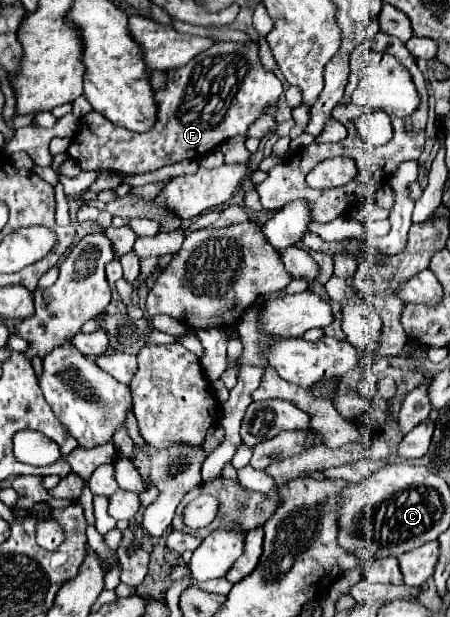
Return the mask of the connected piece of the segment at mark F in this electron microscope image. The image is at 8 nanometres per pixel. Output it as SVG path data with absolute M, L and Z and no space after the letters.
M214 40L206 52L200 52L182 68L174 68L166 72L166 86L162 90L154 90L154 102L158 104L158 116L154 128L150 128L144 134L130 132L126 128L118 128L116 124L110 124L104 116L98 112L90 112L82 116L80 128L76 136L72 138L72 144L68 146L66 154L82 168L82 170L114 170L122 174L144 174L158 170L166 164L178 162L178 160L198 160L206 152L212 152L216 146L220 146L224 140L246 134L250 124L254 124L264 112L266 106L276 104L280 94L284 92L282 82L268 72L258 56L258 42L222 42Z

